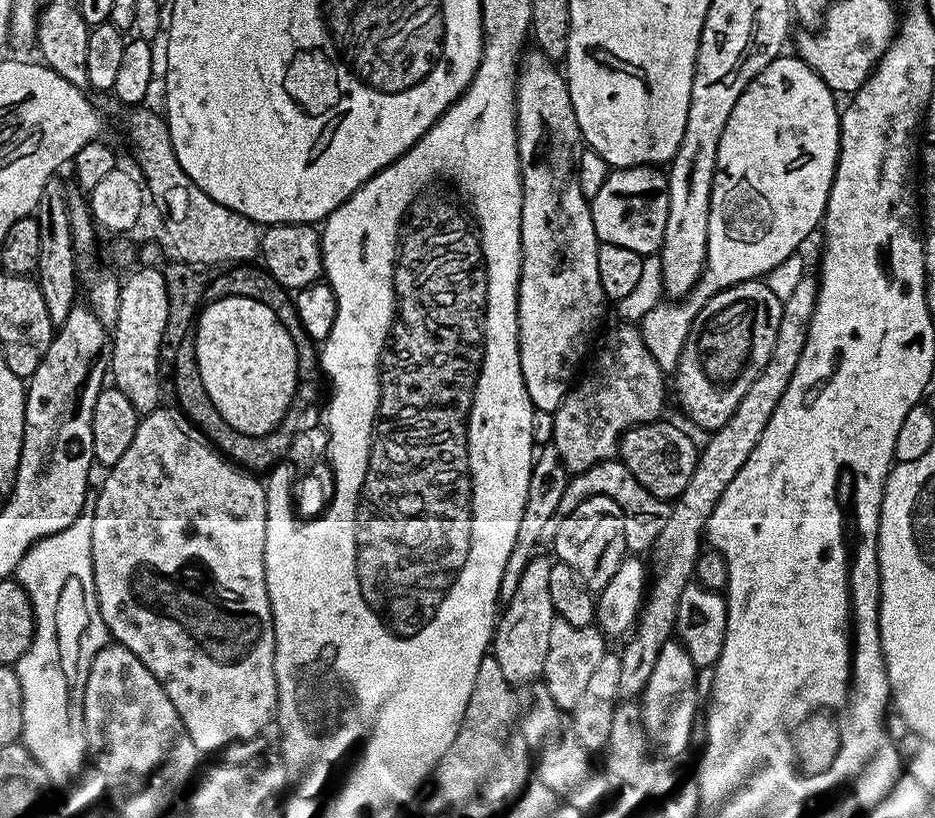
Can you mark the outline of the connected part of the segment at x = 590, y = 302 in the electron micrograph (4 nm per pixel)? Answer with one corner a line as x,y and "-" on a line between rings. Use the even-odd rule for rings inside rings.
528,50
520,57
516,74
516,137
524,191
518,282
518,358
522,366
522,382
533,409
545,414
555,412
577,379
578,369
589,355
590,345
597,335
596,327
604,316
606,300
598,278
598,241
590,202
576,181
576,158
582,144
580,127
570,102
565,73
556,68
559,67
539,50

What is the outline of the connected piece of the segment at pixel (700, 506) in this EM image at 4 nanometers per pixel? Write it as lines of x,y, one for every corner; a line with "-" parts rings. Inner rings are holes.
806,274
802,282
790,293
782,306
782,322
778,322
778,338
774,338
774,350
770,354
770,362
762,366
758,378
746,394
742,394
742,402
730,414
728,421
711,433
712,436
699,449
694,466
694,474
690,474
690,482
686,482
686,490
677,496
672,504
672,513
662,526
662,534
658,534
656,543
650,549
650,583
646,588
644,603
640,606
640,614
623,641
624,649
618,655
622,674
618,674
618,690
621,697
636,698
643,693
646,682
650,682
650,673
654,670
654,662
658,662
658,650
667,640
673,639
678,618
678,602
682,598
682,590
693,583
696,571
696,559
702,551
702,541
706,536
708,519
718,506
718,498
726,494
726,486
734,482
738,470
746,466
746,458
750,458
750,450
758,446
758,438
762,438
762,430
766,430
766,422
774,414
774,406
786,394
786,386
790,386
790,378
794,378
794,370
798,370
798,358
802,358
802,350
806,347
806,338
810,338
810,322
814,318
814,306
820,289
819,279
815,275

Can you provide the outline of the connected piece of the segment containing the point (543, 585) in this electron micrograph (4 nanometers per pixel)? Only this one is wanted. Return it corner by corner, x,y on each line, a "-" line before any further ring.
542,554
533,556
532,561
522,570
522,582
518,591
503,605
499,613
496,630
492,633
490,655
496,659
499,675
513,686
531,685
544,675
546,653
550,647
550,626
558,618
550,602
550,570
553,561

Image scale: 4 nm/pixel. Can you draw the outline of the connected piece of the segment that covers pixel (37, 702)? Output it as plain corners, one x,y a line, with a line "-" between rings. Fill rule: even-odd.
85,510
78,514
78,518
74,518
74,522
70,522
70,526
66,526
66,530
62,530
53,536
42,538
36,545
27,552
22,558
22,562
16,567
14,573
15,579
26,590
26,594
32,603
34,610
34,618
36,619
36,633
30,642
30,646
26,650
26,654
22,654
22,658
16,665
16,677
22,686
22,700
24,702
24,735
22,743
33,758
40,763
46,765
51,770
58,768
69,768
70,771
76,772
80,768
80,763
84,760
84,748
86,752
86,733
84,731
84,683
90,674
90,666
93,658
98,654
98,650
102,650
104,645
109,643
110,637
106,622
102,622
102,614
98,610
98,598
94,590
94,570
92,569
92,539
94,538
94,514
91,510

